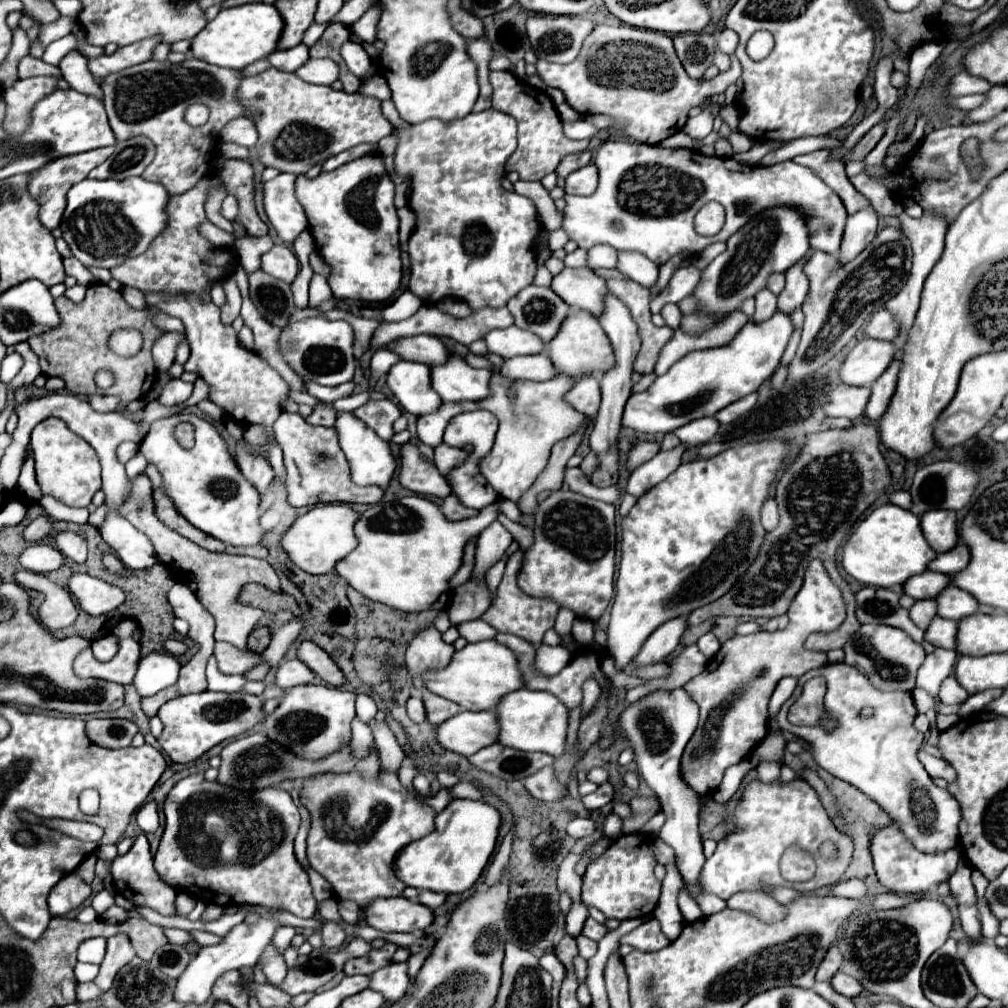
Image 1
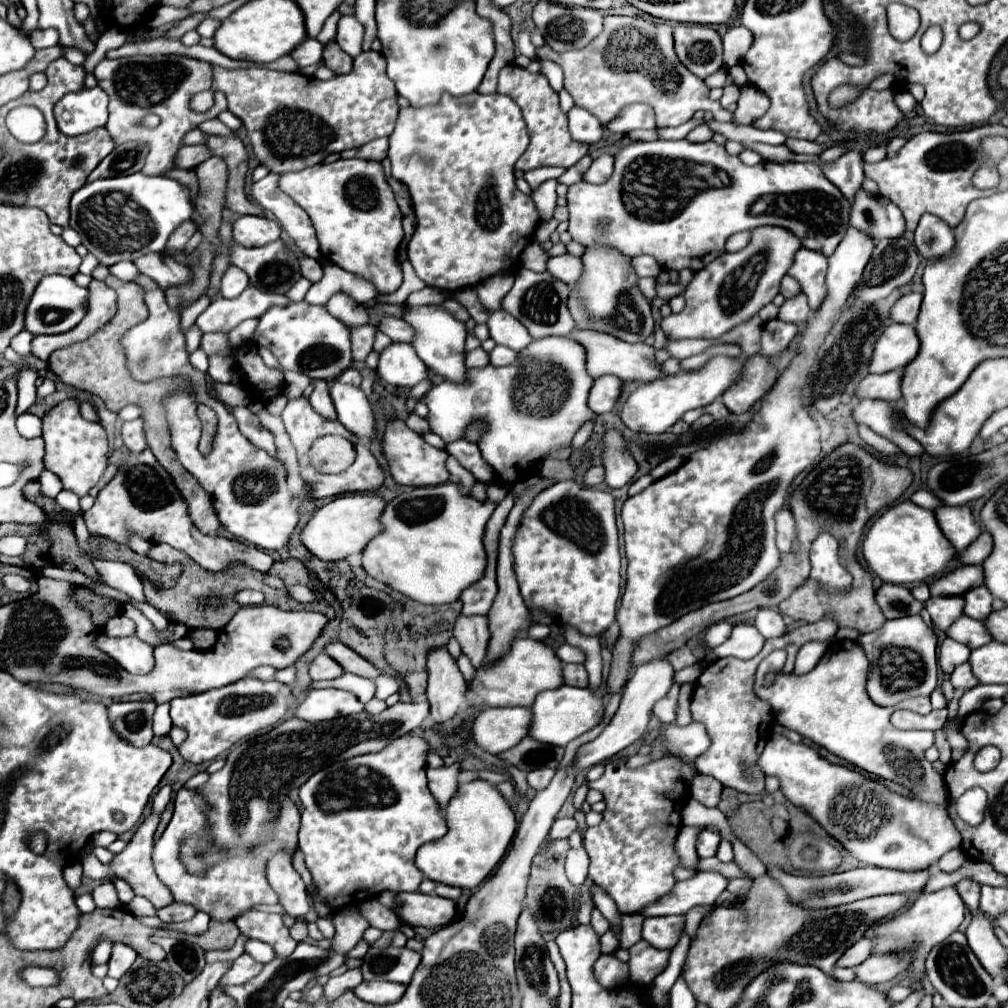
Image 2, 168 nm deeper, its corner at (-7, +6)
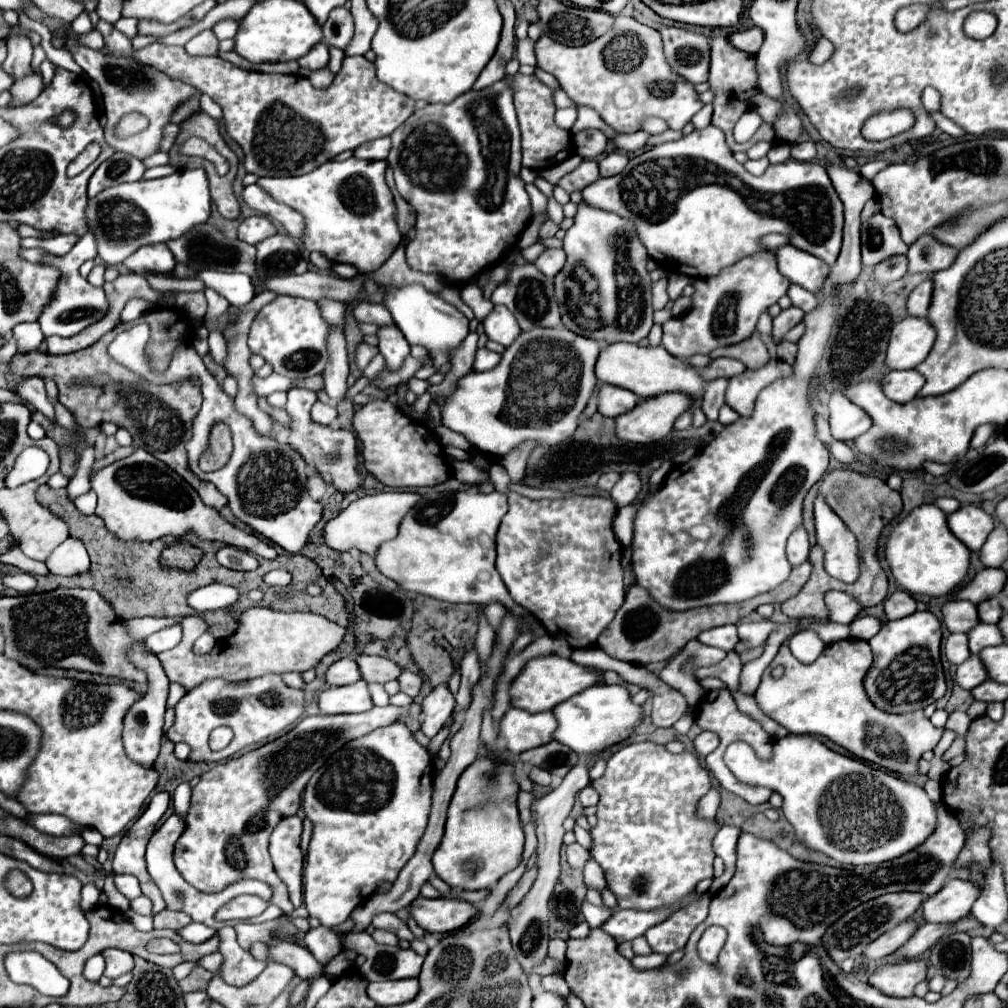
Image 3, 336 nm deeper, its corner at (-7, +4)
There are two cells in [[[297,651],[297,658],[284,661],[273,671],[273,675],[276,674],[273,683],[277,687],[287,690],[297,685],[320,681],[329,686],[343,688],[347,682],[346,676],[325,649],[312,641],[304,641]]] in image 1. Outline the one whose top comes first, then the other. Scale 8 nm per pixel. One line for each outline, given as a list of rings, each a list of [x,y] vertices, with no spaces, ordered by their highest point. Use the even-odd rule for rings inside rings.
[[[304,641],[297,651],[297,658],[303,660],[303,663],[314,671],[320,683],[343,688],[347,682],[346,676],[325,649],[312,641]]]
[[[292,658],[292,661],[284,661],[280,667],[275,668],[274,674],[276,674],[276,679],[273,679],[273,683],[281,690],[318,681],[314,671],[298,658]]]

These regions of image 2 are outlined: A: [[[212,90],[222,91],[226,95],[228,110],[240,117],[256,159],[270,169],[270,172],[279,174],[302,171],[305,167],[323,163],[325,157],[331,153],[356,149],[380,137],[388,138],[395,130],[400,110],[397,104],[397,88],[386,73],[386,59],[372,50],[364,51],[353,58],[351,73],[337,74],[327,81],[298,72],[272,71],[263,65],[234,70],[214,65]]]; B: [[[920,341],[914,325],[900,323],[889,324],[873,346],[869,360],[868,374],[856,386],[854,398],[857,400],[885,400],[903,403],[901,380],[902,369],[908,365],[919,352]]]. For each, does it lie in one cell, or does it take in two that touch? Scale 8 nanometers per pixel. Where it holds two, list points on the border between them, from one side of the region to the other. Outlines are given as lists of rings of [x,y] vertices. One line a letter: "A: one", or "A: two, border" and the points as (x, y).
A: one
B: two, border (901, 370), (899, 368), (887, 372), (868, 374)

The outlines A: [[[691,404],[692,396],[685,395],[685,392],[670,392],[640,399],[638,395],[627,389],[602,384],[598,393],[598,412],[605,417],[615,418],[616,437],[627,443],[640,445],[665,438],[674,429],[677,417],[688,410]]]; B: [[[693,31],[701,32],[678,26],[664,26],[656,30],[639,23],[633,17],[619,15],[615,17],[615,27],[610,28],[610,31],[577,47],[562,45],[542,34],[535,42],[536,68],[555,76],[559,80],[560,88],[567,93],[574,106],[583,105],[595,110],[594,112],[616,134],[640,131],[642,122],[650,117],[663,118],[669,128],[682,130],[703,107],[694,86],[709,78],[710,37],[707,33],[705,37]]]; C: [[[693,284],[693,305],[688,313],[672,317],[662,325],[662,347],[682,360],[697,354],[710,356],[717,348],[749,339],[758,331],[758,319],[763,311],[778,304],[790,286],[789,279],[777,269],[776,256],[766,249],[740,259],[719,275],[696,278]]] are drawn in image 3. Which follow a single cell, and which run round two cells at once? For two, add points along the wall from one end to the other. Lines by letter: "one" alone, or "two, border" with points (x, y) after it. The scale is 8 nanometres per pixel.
A: two, border (640, 399), (630, 410), (615, 418)
B: two, border (658, 30), (664, 59), (693, 86)
C: one

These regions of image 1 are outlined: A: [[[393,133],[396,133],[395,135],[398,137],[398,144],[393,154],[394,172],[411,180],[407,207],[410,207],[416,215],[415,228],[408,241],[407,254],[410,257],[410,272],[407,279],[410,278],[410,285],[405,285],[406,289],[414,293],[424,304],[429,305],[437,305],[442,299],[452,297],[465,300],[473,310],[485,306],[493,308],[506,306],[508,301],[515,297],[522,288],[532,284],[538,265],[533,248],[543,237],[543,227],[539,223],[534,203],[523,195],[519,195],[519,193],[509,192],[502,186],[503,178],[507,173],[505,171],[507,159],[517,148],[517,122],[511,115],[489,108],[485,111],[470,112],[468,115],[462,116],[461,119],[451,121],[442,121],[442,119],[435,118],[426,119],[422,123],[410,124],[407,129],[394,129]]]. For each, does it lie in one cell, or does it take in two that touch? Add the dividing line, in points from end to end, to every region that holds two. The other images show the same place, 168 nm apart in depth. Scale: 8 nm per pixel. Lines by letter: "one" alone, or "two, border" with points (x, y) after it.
A: one

